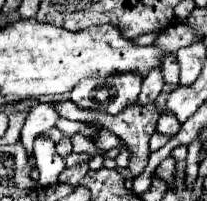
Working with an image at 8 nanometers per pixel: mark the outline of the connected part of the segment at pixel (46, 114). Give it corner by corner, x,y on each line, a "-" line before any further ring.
43,102
43,104
37,104
27,120
25,120
25,126
21,130
21,142
23,146
27,148
27,152
31,152
31,146
33,146
33,140
37,134
41,132
47,132
49,128
53,128
59,120
59,112
57,112
57,106
55,102

